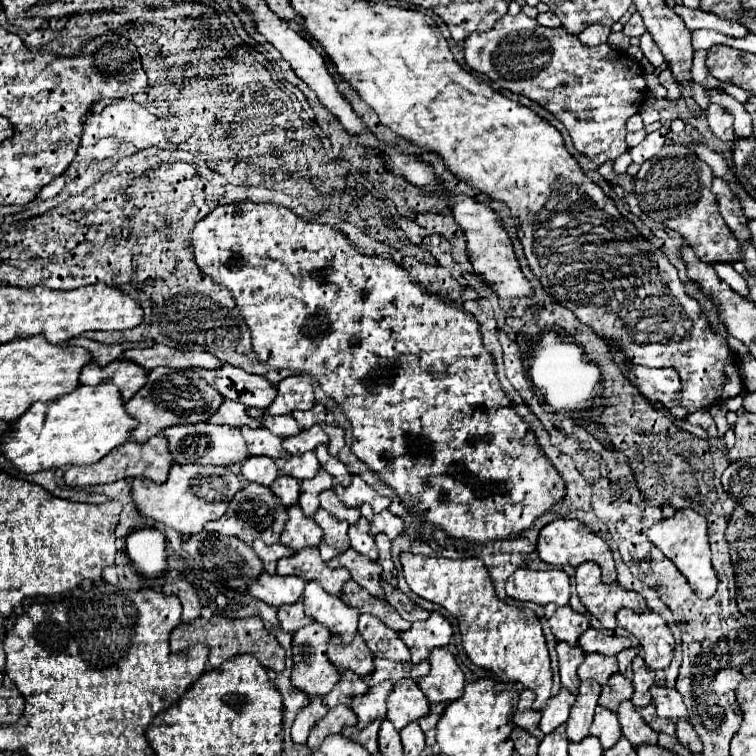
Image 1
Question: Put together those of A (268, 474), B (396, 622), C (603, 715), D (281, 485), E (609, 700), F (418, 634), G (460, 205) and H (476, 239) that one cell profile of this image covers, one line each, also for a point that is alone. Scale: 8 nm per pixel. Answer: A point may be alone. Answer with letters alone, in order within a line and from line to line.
A
B
C
D
E
F
G H

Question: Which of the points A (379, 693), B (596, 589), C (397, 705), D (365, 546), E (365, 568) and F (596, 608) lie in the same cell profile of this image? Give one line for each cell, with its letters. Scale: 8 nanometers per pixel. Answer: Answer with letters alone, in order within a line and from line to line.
A
B F
C
D
E

